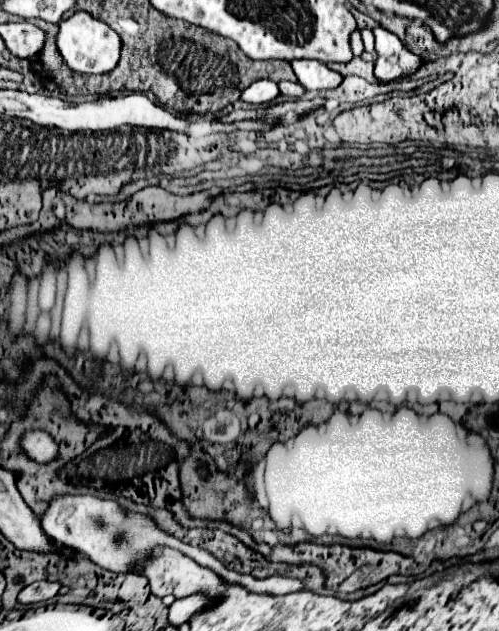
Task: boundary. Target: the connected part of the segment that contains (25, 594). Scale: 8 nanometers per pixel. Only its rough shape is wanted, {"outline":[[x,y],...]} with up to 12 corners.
{"outline":[[37,581],[21,589],[23,605],[47,601],[61,589],[57,581]]}

